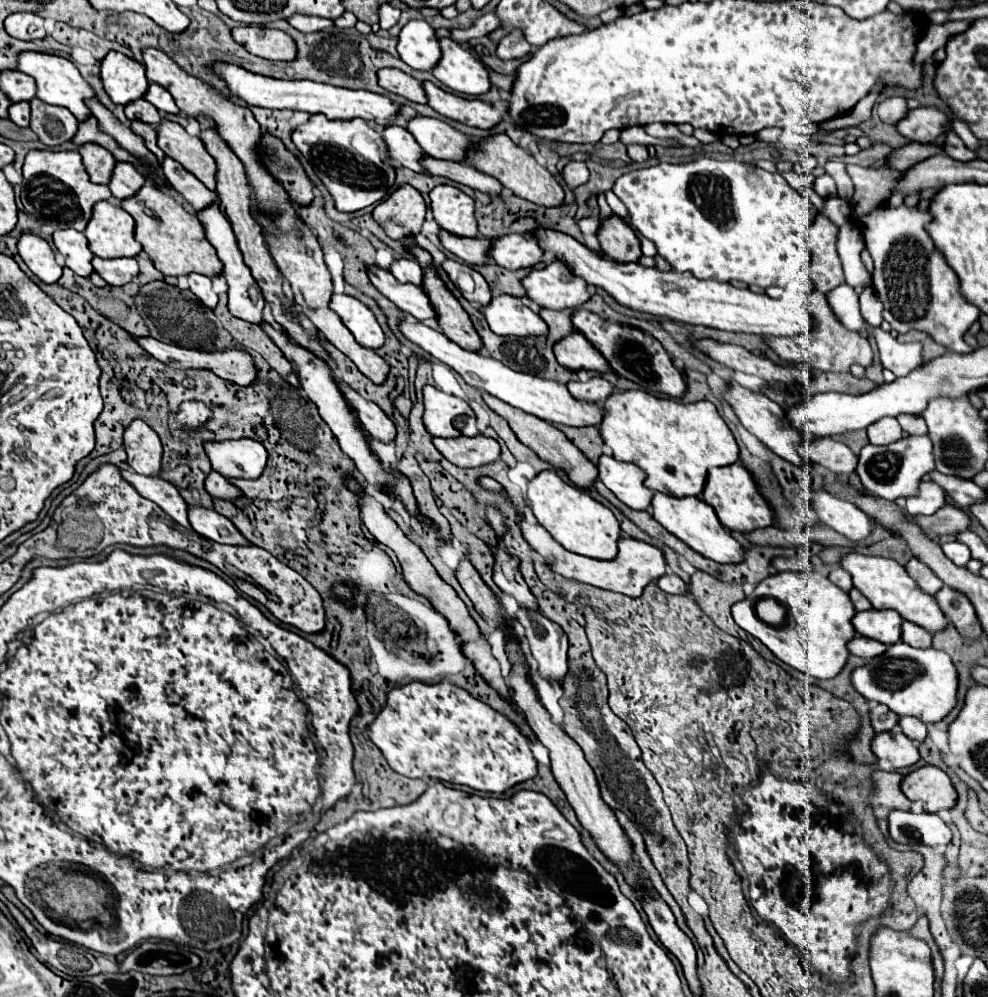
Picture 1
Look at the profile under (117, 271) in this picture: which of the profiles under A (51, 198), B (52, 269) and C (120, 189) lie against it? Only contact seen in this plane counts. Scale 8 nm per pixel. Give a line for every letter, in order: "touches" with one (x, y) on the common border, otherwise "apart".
A: apart
B: apart
C: apart

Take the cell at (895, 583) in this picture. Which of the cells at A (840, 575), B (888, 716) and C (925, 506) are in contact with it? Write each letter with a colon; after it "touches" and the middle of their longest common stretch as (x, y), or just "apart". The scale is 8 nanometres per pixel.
A: touches (849, 573)
B: apart
C: apart

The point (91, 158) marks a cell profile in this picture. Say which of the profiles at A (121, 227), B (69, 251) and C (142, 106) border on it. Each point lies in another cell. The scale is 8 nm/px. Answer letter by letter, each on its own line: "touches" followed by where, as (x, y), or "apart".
A: apart
B: apart
C: apart

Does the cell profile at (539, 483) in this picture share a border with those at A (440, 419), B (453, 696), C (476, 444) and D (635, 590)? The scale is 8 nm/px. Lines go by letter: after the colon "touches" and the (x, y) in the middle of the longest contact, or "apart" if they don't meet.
A: apart
B: apart
C: apart
D: touches (573, 552)

